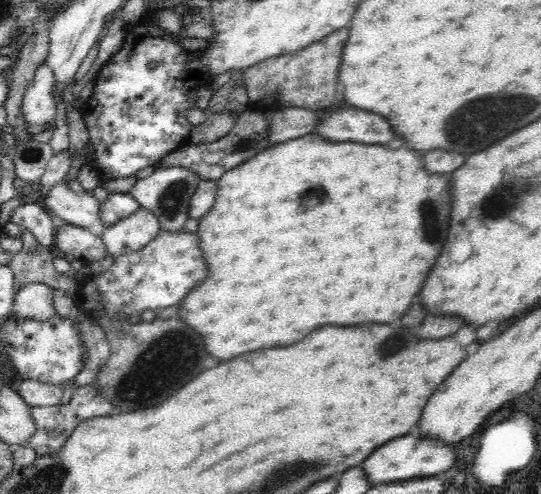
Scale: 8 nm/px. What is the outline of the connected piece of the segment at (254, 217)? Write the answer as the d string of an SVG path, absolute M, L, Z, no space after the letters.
M315 133L301 135L295 139L287 139L283 143L269 146L256 153L251 159L235 166L218 179L218 190L214 206L200 218L196 231L200 241L200 251L204 261L209 265L209 277L203 285L194 287L180 301L179 318L189 327L203 335L205 347L209 355L227 361L247 351L257 351L263 347L283 347L295 341L301 341L307 333L319 329L325 323L333 325L365 325L371 321L391 323L405 315L411 305L415 293L419 293L419 285L423 285L423 277L427 277L427 269L435 265L435 257L439 257L439 249L443 249L443 241L447 241L447 185L449 177L441 173L427 173L423 159L417 157L415 151L405 147L401 149L385 149L381 145L359 145L359 143L343 143L331 145L331 141L315 141Z

